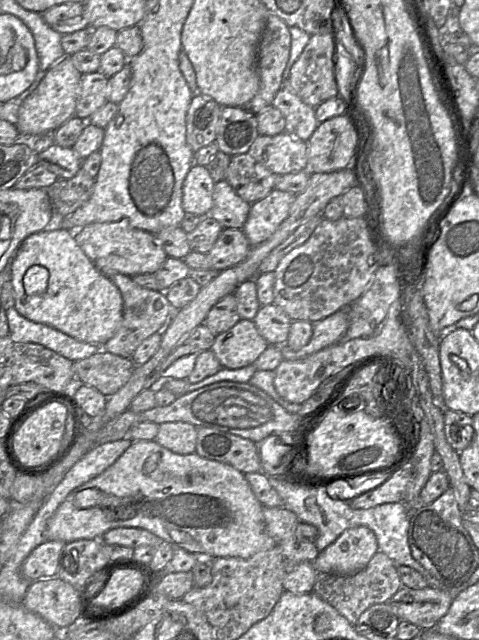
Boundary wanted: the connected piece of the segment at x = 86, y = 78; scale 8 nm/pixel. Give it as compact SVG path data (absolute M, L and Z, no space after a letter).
M101 72L84 74L81 79L80 97L75 116L83 120L108 102L109 78Z

